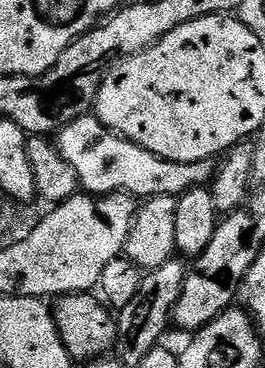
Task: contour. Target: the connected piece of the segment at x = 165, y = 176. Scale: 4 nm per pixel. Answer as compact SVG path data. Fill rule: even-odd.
M86 115L75 119L56 134L58 151L75 167L80 188L90 195L106 193L128 193L138 199L150 197L182 197L187 191L205 187L213 180L215 165L212 160L195 163L179 163L163 159L143 147L139 147L126 137L111 133L97 120L96 116Z

